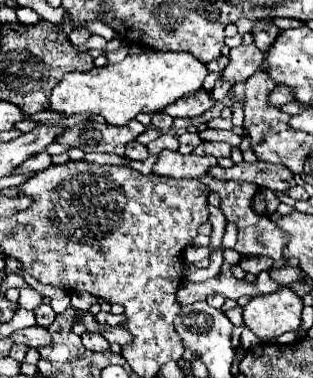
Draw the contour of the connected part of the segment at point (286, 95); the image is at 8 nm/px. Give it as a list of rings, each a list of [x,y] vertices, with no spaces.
[[[284,86],[276,88],[269,98],[271,105],[277,107],[281,107],[292,100],[293,91],[290,88]]]

